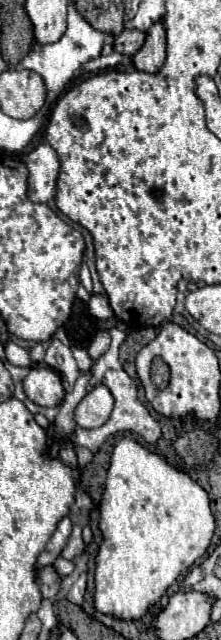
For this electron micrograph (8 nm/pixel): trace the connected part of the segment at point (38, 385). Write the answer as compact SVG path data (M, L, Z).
M37 365L29 371L23 379L23 389L25 395L41 407L57 407L65 395L61 377L45 365Z

